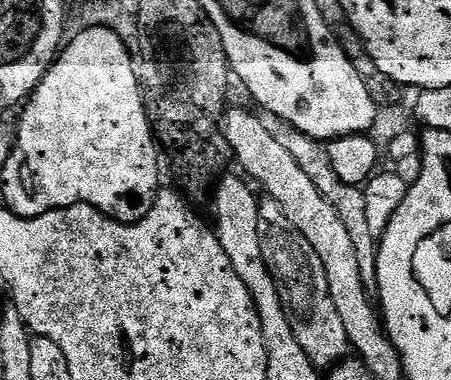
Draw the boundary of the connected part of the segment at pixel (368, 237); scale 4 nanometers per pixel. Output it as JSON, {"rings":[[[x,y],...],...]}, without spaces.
{"rings":[[[262,112],[258,114],[258,119],[260,124],[264,124],[264,128],[268,128],[269,134],[292,156],[292,160],[296,160],[296,164],[300,164],[300,168],[307,174],[308,180],[312,180],[312,184],[316,184],[320,196],[324,196],[328,200],[328,204],[332,204],[332,208],[336,208],[336,216],[340,216],[344,228],[348,228],[348,237],[351,238],[352,245],[356,247],[356,260],[360,260],[360,278],[364,280],[364,288],[371,292],[377,291],[379,239],[372,232],[367,191],[361,186],[344,184],[344,180],[340,180],[340,176],[336,176],[336,172],[332,168],[332,160],[328,158],[326,146],[318,139],[300,132],[292,124],[280,120],[280,116],[275,114]]]}

